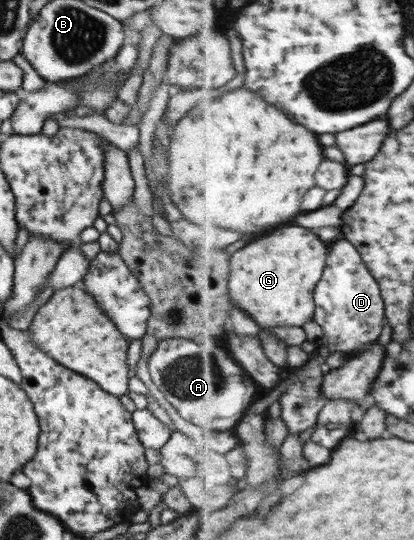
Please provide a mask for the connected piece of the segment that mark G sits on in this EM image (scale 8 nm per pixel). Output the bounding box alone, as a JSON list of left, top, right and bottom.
[229,226,331,328]

